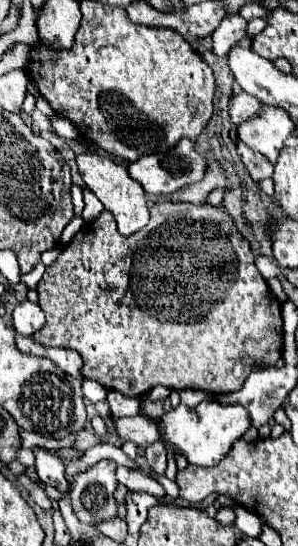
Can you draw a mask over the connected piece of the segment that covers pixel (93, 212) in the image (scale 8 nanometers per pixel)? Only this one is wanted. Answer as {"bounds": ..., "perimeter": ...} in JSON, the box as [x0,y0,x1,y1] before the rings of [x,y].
{"bounds":[83,191,105,221],"perimeter":[[[83,191],[83,197],[85,197],[85,209],[83,209],[83,219],[85,221],[91,221],[91,219],[95,219],[105,207],[103,207],[103,203],[91,193],[91,191]]]}

